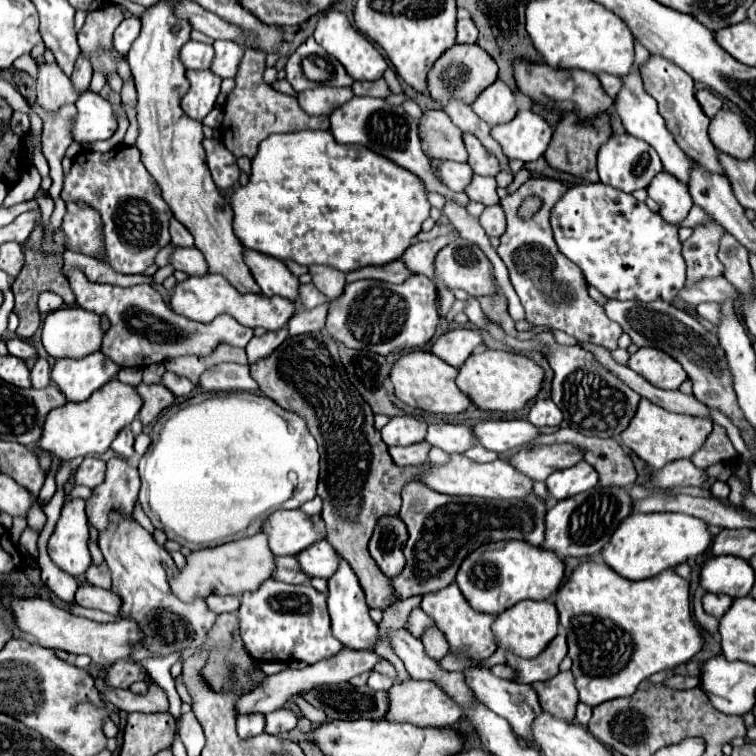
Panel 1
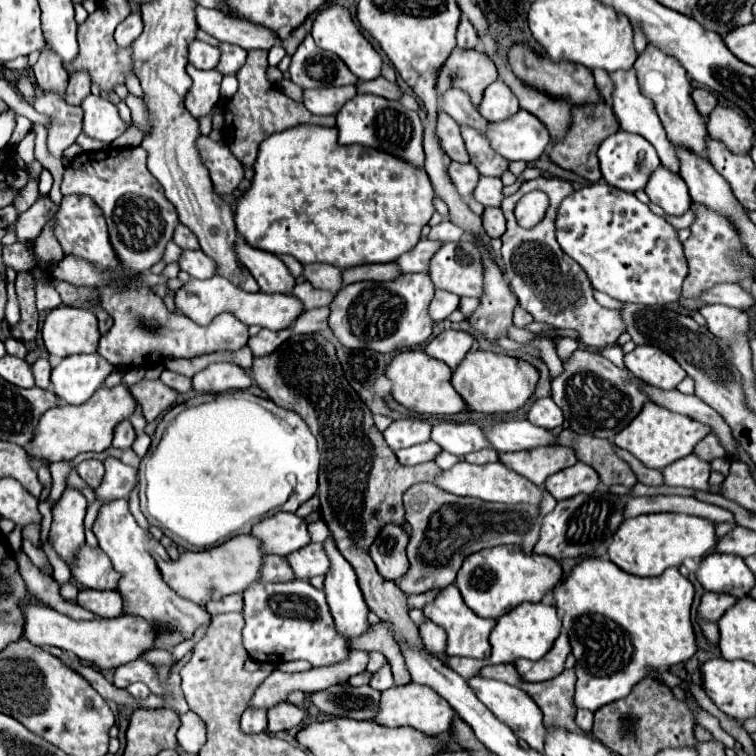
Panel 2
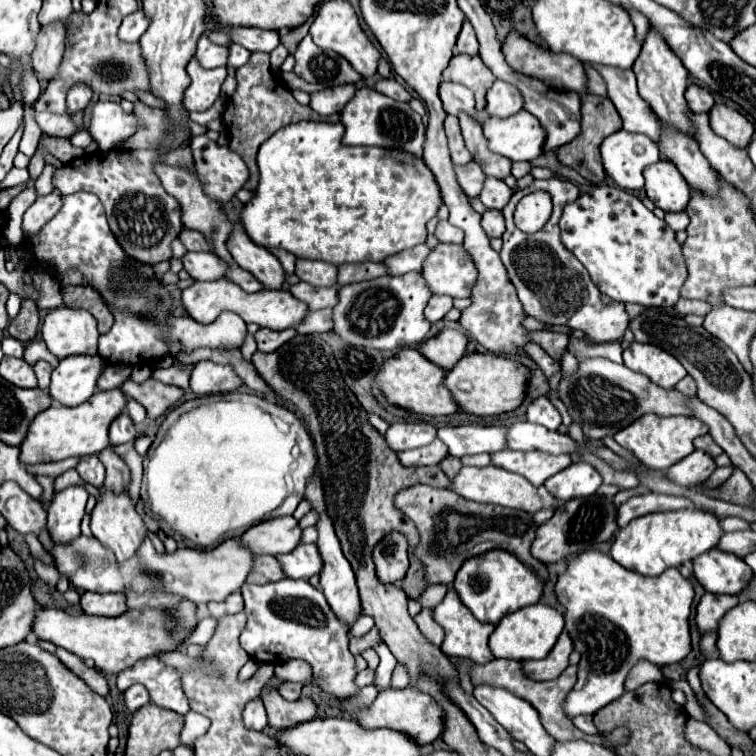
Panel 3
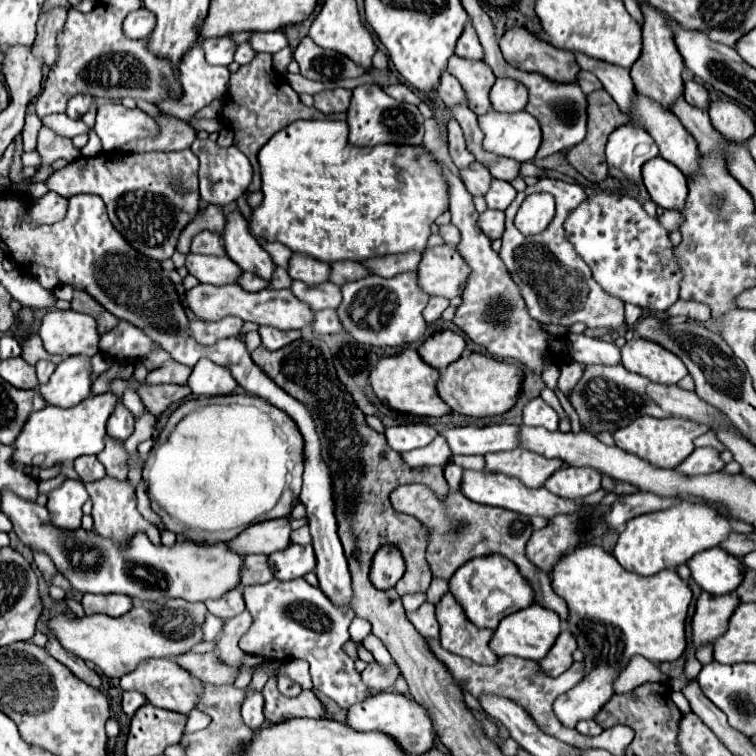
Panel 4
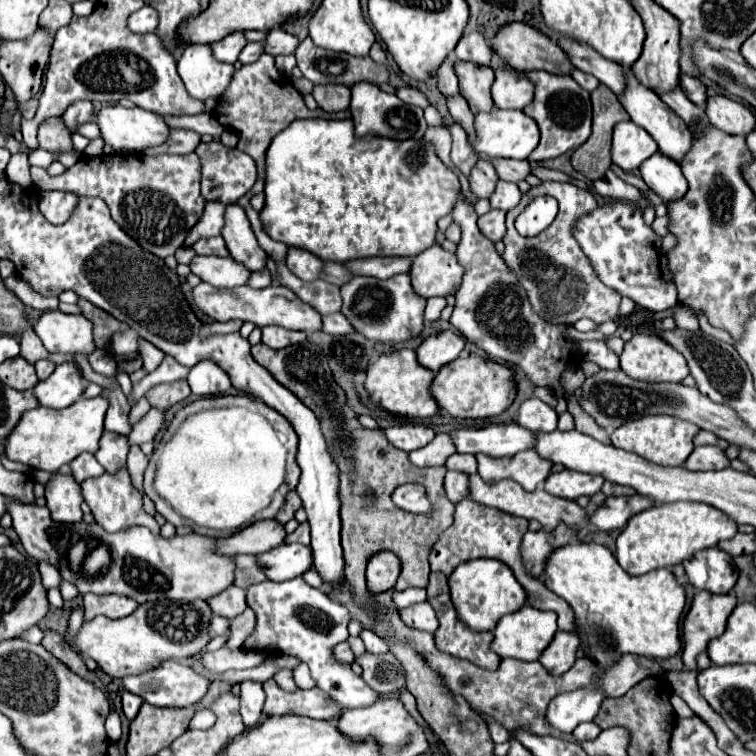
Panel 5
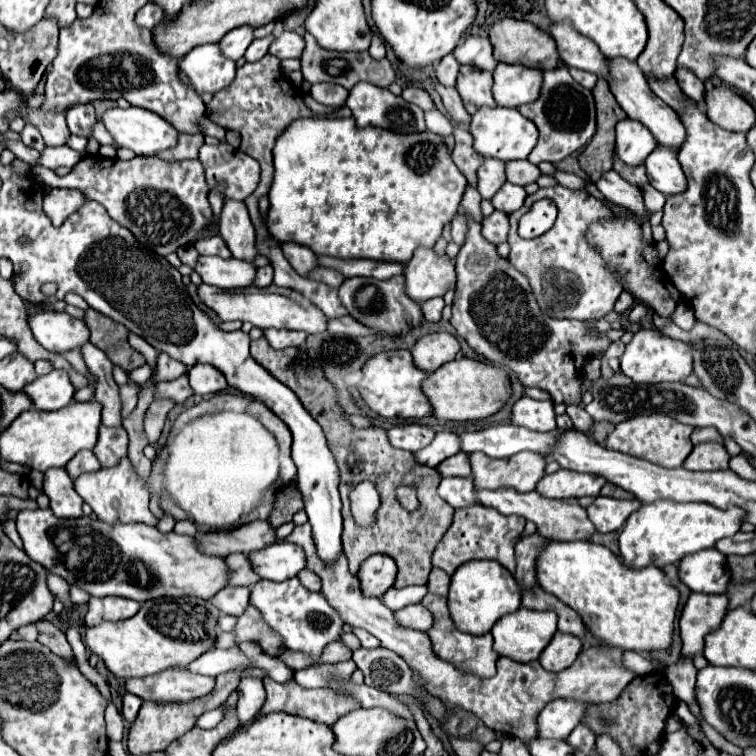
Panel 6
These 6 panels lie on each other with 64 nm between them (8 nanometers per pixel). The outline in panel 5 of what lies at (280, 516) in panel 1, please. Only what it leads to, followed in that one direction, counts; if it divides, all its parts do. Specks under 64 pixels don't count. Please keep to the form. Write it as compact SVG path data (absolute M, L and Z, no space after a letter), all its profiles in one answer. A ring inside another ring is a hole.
M258 520L228 538L218 538L216 550L224 556L262 554L282 544L284 538L286 532L282 524L278 524L276 520Z

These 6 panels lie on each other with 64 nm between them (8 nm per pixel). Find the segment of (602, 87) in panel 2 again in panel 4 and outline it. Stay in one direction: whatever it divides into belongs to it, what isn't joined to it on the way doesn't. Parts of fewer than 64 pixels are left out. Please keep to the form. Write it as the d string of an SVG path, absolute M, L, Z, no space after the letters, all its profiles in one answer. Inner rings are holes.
M580 70L580 72L578 72L578 80L576 80L576 82L578 82L578 86L582 88L584 94L590 94L590 92L602 88L600 80L598 80L592 72L586 72L586 70Z

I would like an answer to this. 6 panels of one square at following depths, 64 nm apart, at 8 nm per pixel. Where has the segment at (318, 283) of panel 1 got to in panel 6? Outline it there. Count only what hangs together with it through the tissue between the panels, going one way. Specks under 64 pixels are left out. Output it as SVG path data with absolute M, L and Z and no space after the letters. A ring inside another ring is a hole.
M282 242L280 248L282 248L286 260L292 264L292 268L300 276L306 276L312 268L316 268L316 256L310 248L304 248L304 246L292 244L292 242Z

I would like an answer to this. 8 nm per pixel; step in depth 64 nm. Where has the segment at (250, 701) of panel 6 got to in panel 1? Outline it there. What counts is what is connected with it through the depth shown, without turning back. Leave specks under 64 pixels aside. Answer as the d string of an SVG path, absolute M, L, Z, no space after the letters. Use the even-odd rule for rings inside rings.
M248 714L248 716L238 716L238 734L242 738L256 736L264 732L264 714Z

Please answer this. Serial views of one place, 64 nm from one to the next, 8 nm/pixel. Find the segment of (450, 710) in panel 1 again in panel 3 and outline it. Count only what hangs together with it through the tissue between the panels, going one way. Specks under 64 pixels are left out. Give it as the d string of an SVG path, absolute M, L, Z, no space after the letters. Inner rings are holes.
M408 686L404 690L386 688L382 692L378 692L376 700L372 702L372 708L366 708L364 712L356 712L354 720L358 720L360 726L364 726L368 730L390 728L390 730L396 730L396 732L404 732L404 734L410 736L410 740L418 742L418 746L428 746L442 732L442 726L444 726L442 716L444 716L444 712L440 712L436 702L428 694L422 694L416 688Z

